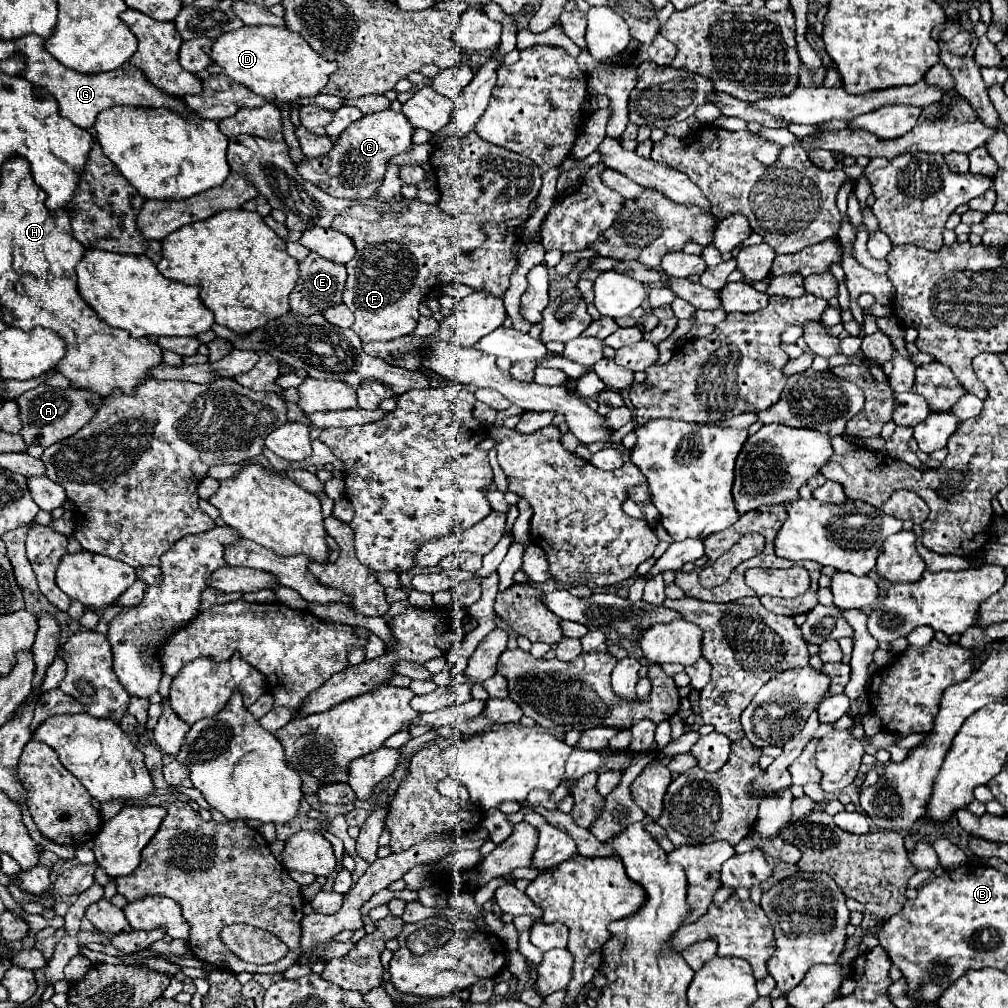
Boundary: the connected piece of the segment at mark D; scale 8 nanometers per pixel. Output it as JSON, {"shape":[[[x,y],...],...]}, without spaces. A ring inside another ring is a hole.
{"shape":[[[242,26],[240,30],[222,34],[212,46],[208,46],[208,56],[226,76],[262,96],[266,102],[280,100],[292,104],[298,98],[318,96],[328,84],[328,76],[336,70],[336,62],[314,52],[302,36],[276,26]]]}

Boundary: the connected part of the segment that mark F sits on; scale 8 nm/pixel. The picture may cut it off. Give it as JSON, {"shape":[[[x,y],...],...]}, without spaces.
{"shape":[[[408,200],[410,206],[406,212],[398,216],[386,216],[370,206],[352,206],[344,210],[344,214],[338,214],[332,220],[332,228],[338,232],[344,232],[352,238],[356,246],[356,256],[346,264],[348,268],[348,280],[344,290],[344,304],[354,314],[352,330],[360,336],[362,342],[376,342],[376,340],[394,340],[404,334],[412,334],[418,320],[418,304],[428,294],[428,290],[436,286],[446,286],[452,282],[462,282],[472,286],[474,290],[486,292],[490,296],[502,298],[504,292],[510,286],[510,276],[518,266],[518,260],[510,254],[512,244],[518,242],[516,228],[534,212],[536,204],[532,202],[530,210],[524,212],[516,222],[508,222],[504,226],[484,226],[486,242],[476,248],[474,252],[460,252],[456,246],[456,220],[448,214],[444,214],[436,204],[422,204],[418,200]]]}

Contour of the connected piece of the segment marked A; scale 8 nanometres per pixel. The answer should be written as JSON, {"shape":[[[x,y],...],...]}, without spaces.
{"shape":[[[38,386],[28,392],[24,392],[20,398],[16,398],[16,404],[20,408],[20,420],[22,420],[22,430],[20,436],[24,438],[26,446],[42,446],[48,448],[72,434],[76,434],[84,424],[90,422],[94,416],[94,408],[86,404],[86,400],[98,400],[92,392],[88,390],[76,390],[76,388],[52,388],[52,386]]]}

